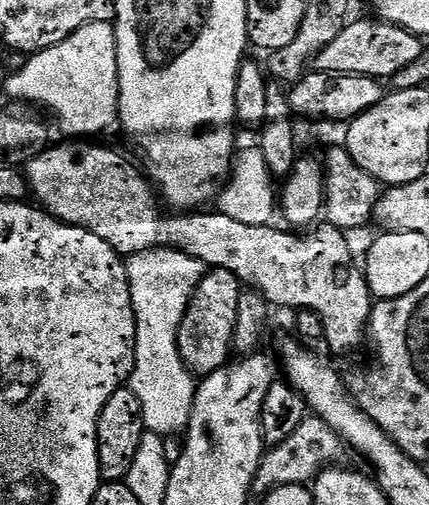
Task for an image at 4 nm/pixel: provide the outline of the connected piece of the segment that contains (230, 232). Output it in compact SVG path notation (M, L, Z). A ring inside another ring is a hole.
M70 143L74 145L57 145L51 144L40 155L36 155L30 161L27 161L24 166L24 176L29 192L32 194L33 200L37 202L41 208L45 209L52 217L57 217L63 221L65 225L75 225L81 229L92 231L92 235L100 235L100 239L104 239L104 243L108 243L108 247L112 247L120 255L129 255L139 253L140 251L148 251L159 247L169 247L179 249L181 253L192 255L196 259L203 261L210 269L223 269L224 271L232 271L232 275L238 277L239 282L245 283L247 286L253 287L270 302L271 306L291 305L294 311L299 309L307 309L316 315L320 315L320 319L324 323L324 345L327 345L334 353L350 353L357 347L361 341L365 342L368 337L368 326L370 324L370 310L372 308L372 298L370 288L366 282L365 272L354 262L354 253L350 250L350 245L346 242L347 234L343 230L337 229L334 225L325 223L319 224L317 227L309 230L310 238L297 237L297 232L287 231L285 228L274 229L273 224L268 225L249 225L248 223L240 223L236 219L228 219L228 215L217 211L178 211L171 215L169 212L162 213L163 206L160 204L159 194L147 180L145 176L129 161L126 157L121 157L114 149L105 149L102 145L90 145L94 143Z

